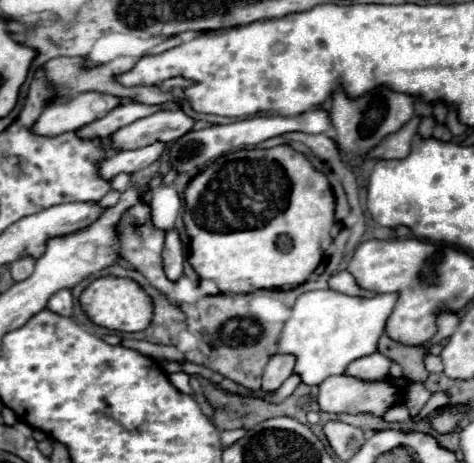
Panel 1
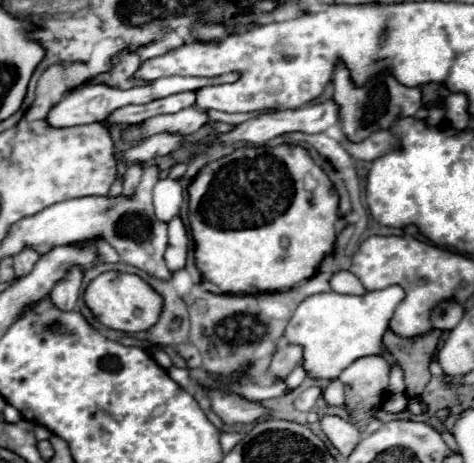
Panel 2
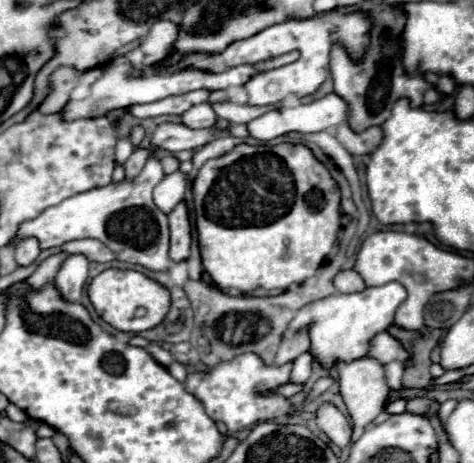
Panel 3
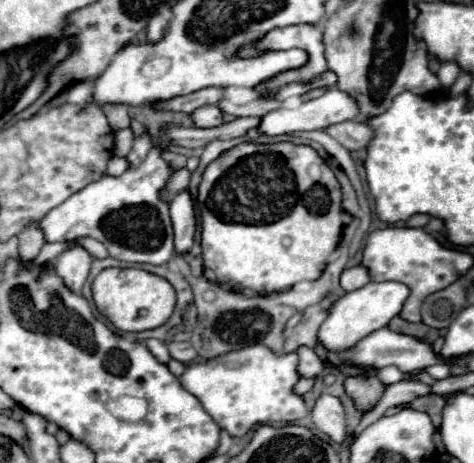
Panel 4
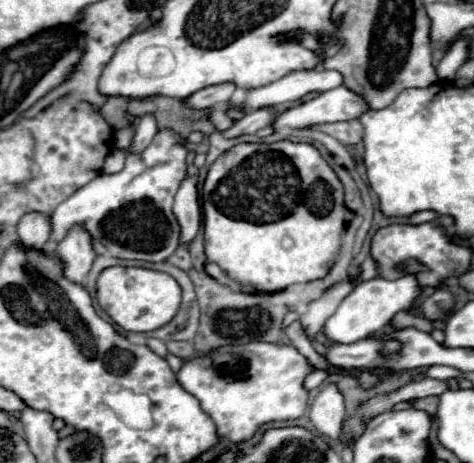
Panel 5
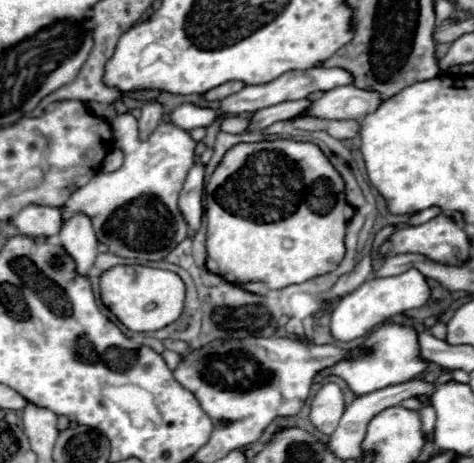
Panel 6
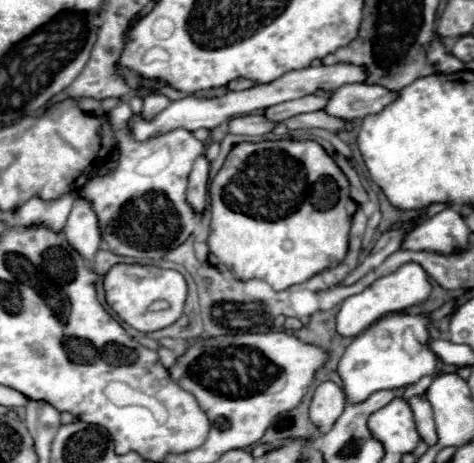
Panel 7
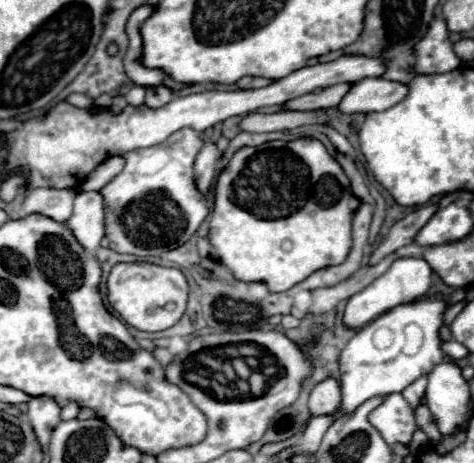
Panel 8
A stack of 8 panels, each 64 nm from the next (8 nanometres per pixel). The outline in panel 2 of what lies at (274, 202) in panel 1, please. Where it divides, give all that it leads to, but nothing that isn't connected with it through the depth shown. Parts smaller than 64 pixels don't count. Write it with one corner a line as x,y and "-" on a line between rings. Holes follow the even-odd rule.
280,144
280,146
242,146
236,148
232,154
222,156
220,160
208,162
198,176
192,180
192,184
188,186
188,194
190,194
190,206
188,206
188,218
190,218
190,228
192,228
192,236
196,242
196,266
200,268
200,272
204,274
204,278
208,278
212,284
216,284
220,288
220,292
226,294
260,294
260,292
282,292
292,288
294,284
310,278
322,258
334,248
334,240
336,240
336,220
338,220
338,192
334,190
334,184
330,182
330,178
326,176
326,172
314,164
314,160
310,158
308,150
302,146
292,146
292,144

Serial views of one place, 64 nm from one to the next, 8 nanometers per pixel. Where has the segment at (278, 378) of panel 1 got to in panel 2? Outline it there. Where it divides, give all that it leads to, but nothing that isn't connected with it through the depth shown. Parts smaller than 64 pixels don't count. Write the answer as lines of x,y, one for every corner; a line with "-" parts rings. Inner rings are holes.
282,342
280,348
276,350
274,358
272,358
270,374
272,374
276,380
284,380
300,360
302,360
302,346

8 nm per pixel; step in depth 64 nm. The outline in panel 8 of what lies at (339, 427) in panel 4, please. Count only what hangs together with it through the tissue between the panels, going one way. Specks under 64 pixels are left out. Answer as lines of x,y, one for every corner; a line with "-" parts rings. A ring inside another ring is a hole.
326,378
326,380
318,382
314,386
314,390
310,392
308,408
310,408
312,416
316,416
320,412
332,412
332,408
336,408
336,404
340,404
340,384
336,378

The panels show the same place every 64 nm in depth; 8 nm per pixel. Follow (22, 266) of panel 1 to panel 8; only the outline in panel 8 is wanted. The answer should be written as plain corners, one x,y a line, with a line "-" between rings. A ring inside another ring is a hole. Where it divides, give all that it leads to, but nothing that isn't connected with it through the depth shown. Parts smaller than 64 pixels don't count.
32,188
24,202
24,214
40,212
52,216
54,220
66,222
72,214
72,202
76,192
74,190
56,190
56,188

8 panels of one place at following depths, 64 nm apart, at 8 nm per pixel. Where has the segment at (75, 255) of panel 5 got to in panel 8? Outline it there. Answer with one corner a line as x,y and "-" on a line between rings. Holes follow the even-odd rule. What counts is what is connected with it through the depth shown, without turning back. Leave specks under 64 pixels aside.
78,192
74,212
66,224
80,244
94,252
104,238
104,196
100,192

